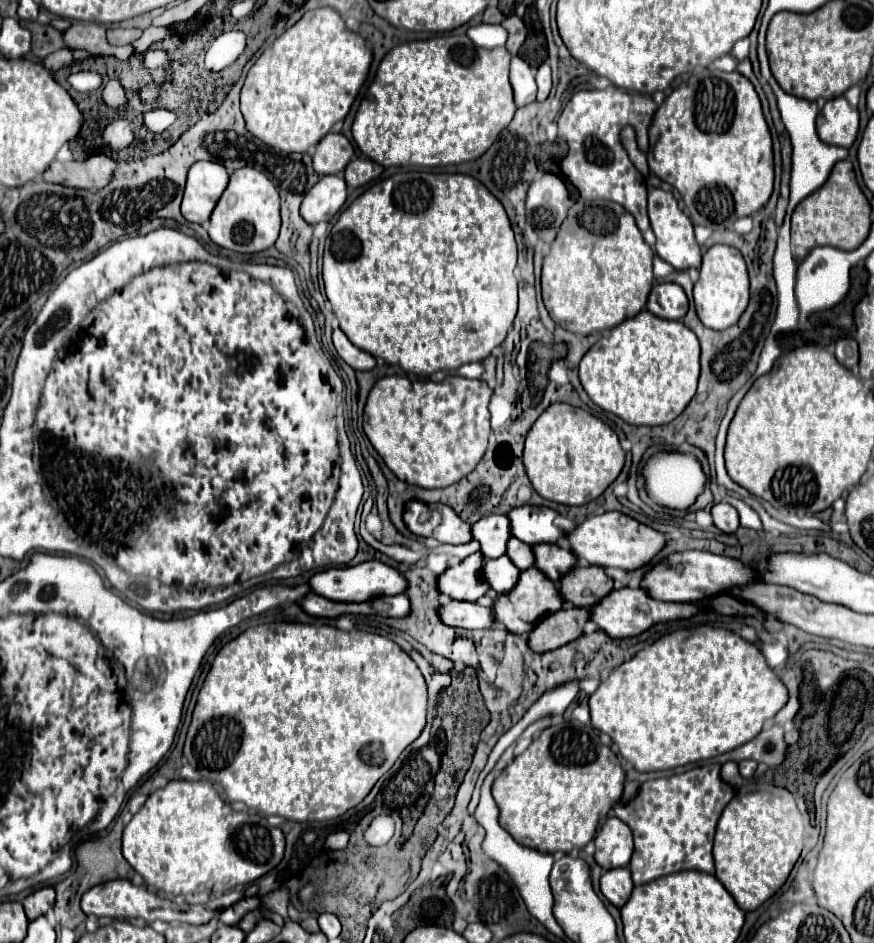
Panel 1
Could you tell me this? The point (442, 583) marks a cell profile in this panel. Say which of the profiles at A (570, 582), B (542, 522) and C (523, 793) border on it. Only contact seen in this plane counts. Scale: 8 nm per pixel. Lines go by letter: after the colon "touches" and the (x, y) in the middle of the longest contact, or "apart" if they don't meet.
A: apart
B: apart
C: apart

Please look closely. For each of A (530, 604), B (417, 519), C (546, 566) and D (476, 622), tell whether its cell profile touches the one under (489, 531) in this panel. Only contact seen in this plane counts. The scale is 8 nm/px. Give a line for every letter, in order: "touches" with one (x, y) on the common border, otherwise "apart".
A: apart
B: touches (469, 533)
C: apart
D: apart

